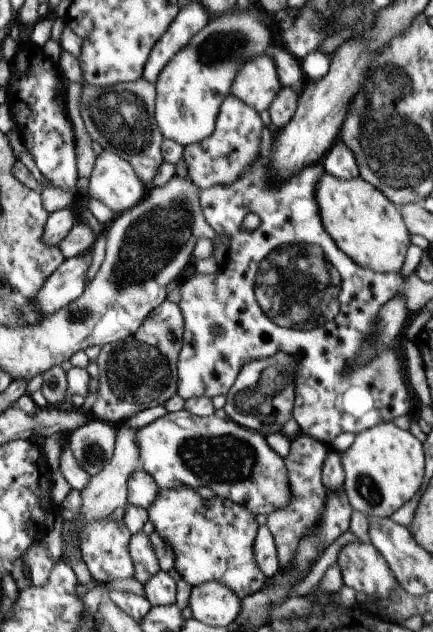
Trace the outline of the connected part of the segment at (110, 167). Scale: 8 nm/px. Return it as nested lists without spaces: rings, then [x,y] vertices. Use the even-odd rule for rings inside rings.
[[[103,150],[94,159],[87,196],[119,215],[135,207],[147,194],[148,188],[139,180],[138,171],[131,166],[131,162]]]

